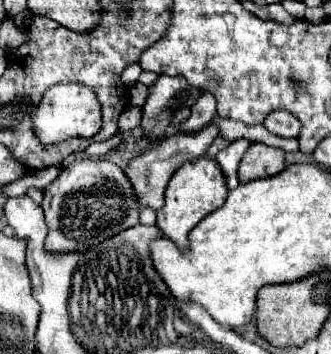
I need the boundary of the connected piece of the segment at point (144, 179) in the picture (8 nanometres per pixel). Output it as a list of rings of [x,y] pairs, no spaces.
[[[209,124],[207,128],[203,128],[201,132],[195,132],[195,134],[175,134],[171,138],[159,142],[155,148],[131,158],[125,166],[125,172],[127,172],[127,178],[131,180],[131,186],[135,188],[135,196],[139,196],[139,206],[141,208],[149,206],[153,210],[163,208],[163,194],[165,194],[169,178],[185,162],[193,162],[193,160],[201,158],[217,134],[219,134],[219,130],[215,128],[215,124]]]

